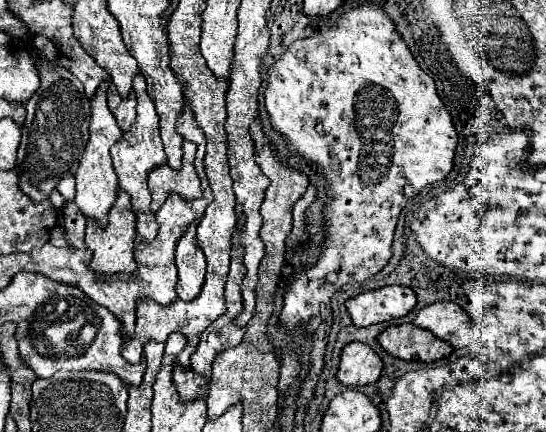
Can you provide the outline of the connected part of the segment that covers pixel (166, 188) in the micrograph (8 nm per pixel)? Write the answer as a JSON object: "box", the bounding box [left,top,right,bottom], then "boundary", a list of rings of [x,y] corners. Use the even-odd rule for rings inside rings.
{"box":[149,141,201,208],"boundary":[[[183,141],[181,170],[173,170],[167,164],[149,172],[149,190],[151,190],[151,208],[161,207],[171,192],[185,196],[189,200],[201,198],[201,180],[195,172],[195,144]]]}

